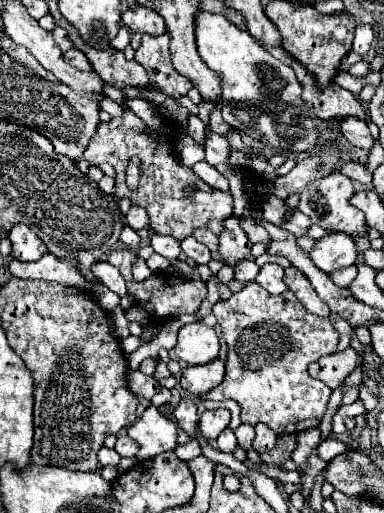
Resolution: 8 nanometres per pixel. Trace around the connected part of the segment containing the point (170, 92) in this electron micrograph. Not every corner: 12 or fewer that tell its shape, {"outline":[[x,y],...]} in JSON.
{"outline":[[169,33],[143,35],[135,61],[153,87],[179,99],[191,89],[171,65]]}

